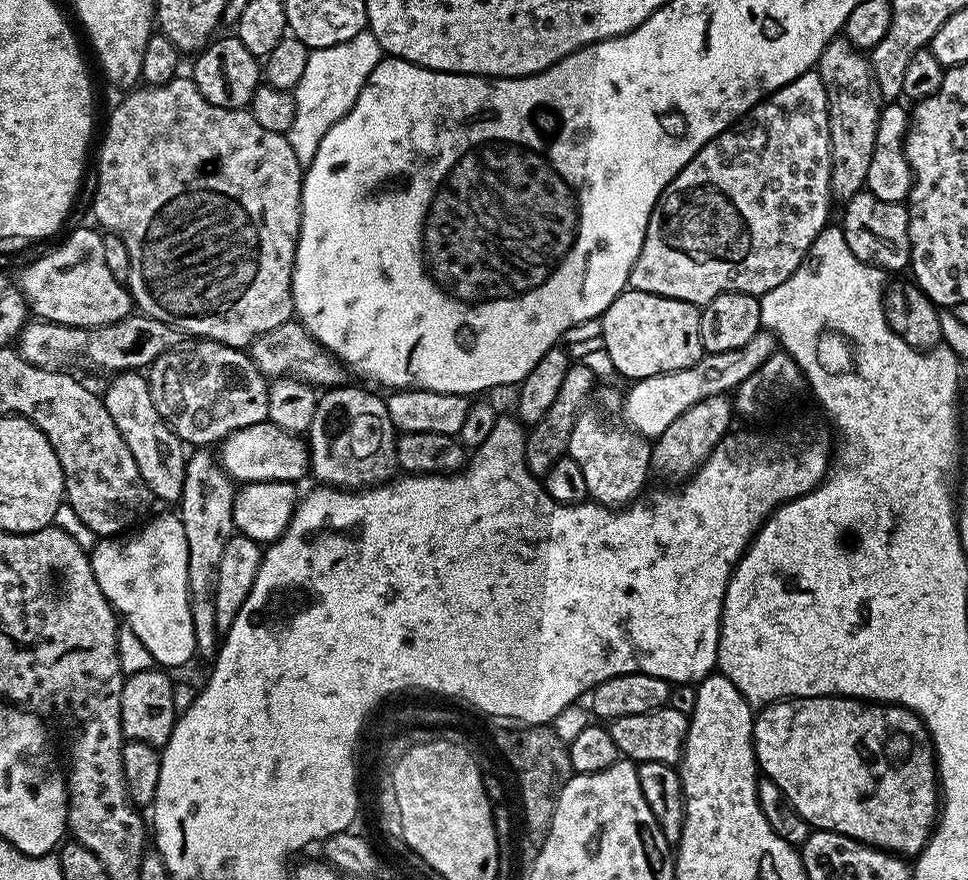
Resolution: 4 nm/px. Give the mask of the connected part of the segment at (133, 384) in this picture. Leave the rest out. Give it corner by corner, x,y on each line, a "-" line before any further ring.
129,370
113,375
109,380
112,381
108,389
102,392
102,399
106,410
110,410
110,418
114,418
114,426
118,426
118,434
122,434
126,446
130,446
130,454
134,454
134,462
138,462
138,474
142,474
157,501
165,500
168,503
165,505
175,505
184,485
185,443
154,408
153,399
148,393
147,375

